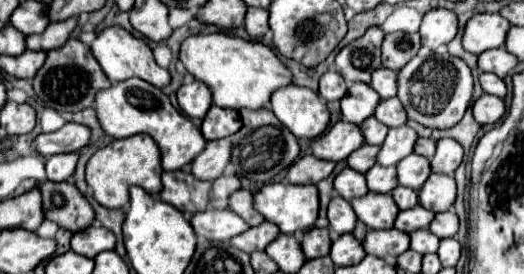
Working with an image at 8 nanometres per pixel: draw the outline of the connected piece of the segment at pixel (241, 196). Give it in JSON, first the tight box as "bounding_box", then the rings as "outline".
{"bounding_box":[228,188,264,226],"outline":[[[240,188],[238,192],[234,192],[234,196],[230,196],[228,210],[236,212],[250,226],[258,226],[260,222],[264,222],[264,218],[252,208],[252,194],[248,190],[244,190],[244,188]]]}

